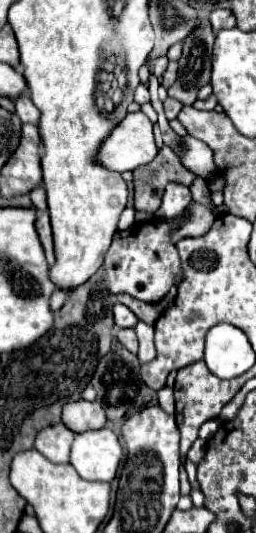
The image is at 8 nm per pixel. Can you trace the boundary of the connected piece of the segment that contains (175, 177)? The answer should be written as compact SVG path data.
M164 145L154 161L134 169L134 207L138 211L156 213L160 209L164 187L168 183L190 187L194 179L196 175L184 169L178 155Z

